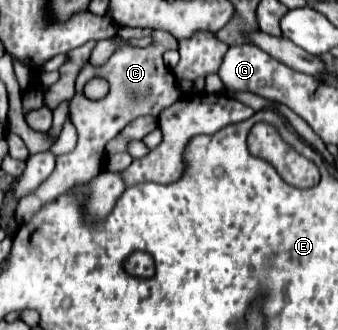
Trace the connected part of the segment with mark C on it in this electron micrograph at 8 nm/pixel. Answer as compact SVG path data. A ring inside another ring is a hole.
M154 30L154 42L146 48L134 48L130 44L126 44L118 34L112 36L112 40L116 40L116 52L110 56L110 60L102 66L102 68L94 68L92 64L86 64L82 68L82 72L78 74L76 80L76 94L70 100L70 120L74 122L76 130L78 130L78 146L74 152L66 154L66 156L58 156L56 158L56 168L54 172L48 176L48 180L44 180L34 192L26 194L16 208L16 222L24 224L28 222L34 212L38 212L44 204L56 200L60 194L64 194L72 184L84 184L88 180L92 180L94 176L100 174L102 168L102 158L104 158L104 146L118 136L132 120L140 118L140 116L156 116L162 112L162 108L174 104L178 100L178 88L176 88L176 80L172 70L162 62L162 54L170 48L178 50L177 40L168 32L156 32ZM92 78L104 78L110 86L108 94L102 100L88 100L84 96L84 86L86 82L90 82Z

